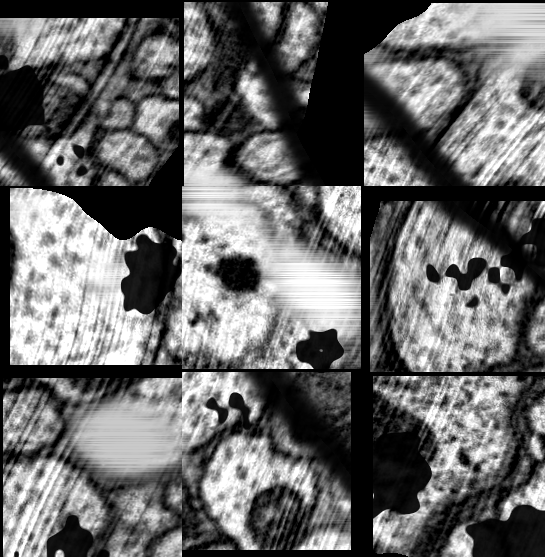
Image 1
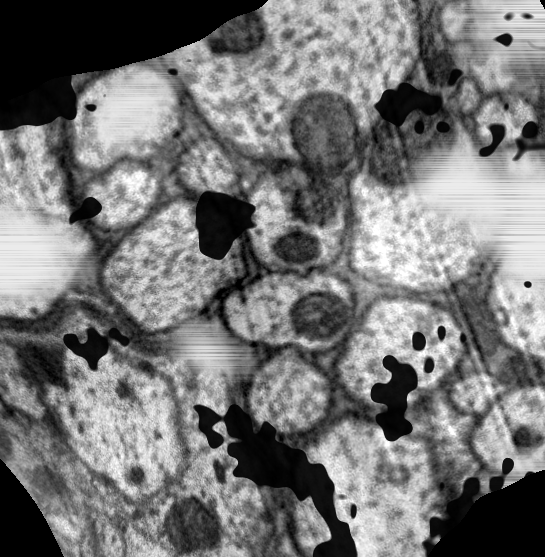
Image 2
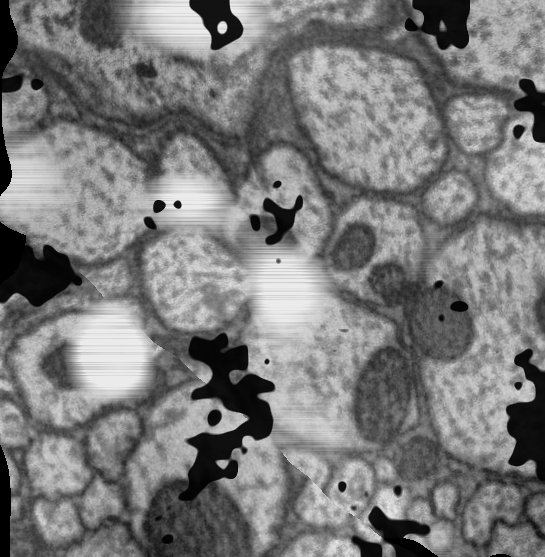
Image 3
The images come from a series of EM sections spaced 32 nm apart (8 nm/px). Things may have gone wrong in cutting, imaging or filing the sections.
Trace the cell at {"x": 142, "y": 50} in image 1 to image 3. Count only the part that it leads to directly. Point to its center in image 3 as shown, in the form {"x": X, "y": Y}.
{"x": 445, "y": 497}

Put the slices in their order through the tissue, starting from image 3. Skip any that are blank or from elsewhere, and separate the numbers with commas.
3, 2, 1

